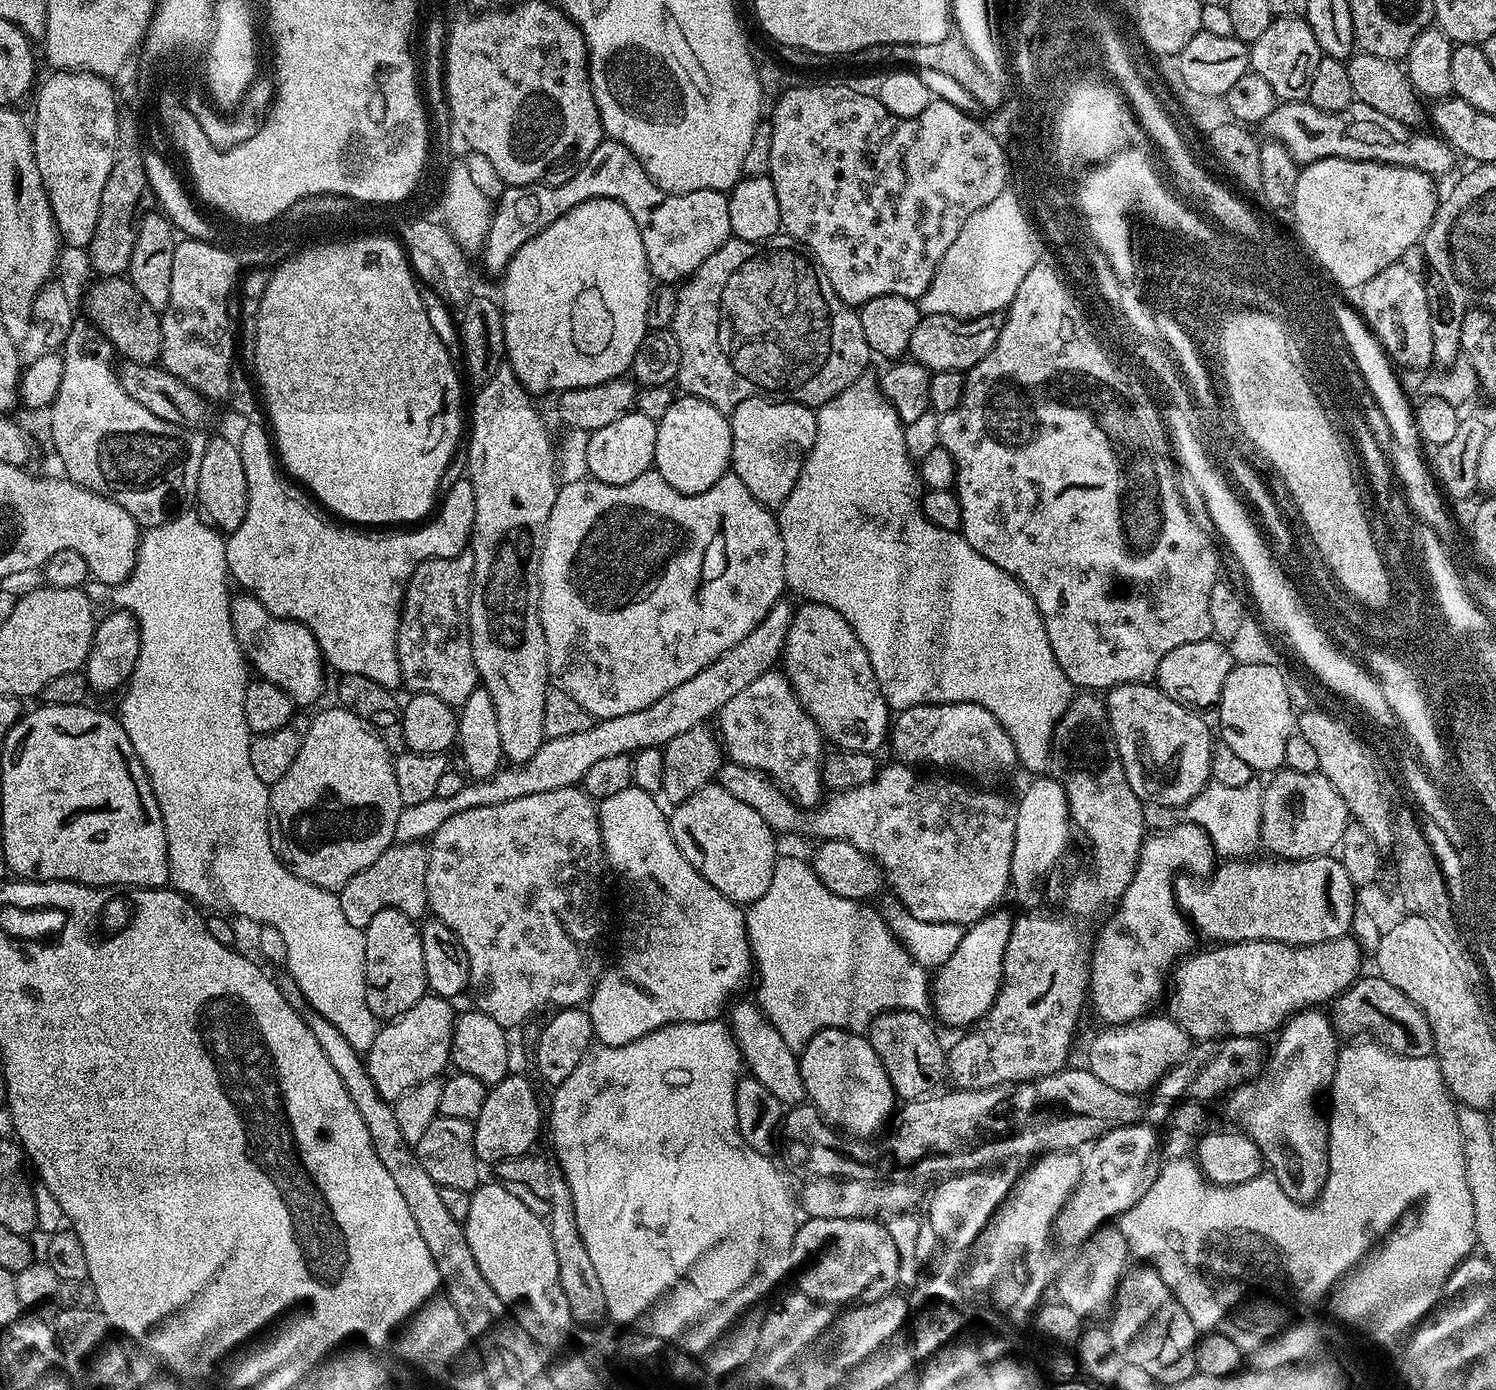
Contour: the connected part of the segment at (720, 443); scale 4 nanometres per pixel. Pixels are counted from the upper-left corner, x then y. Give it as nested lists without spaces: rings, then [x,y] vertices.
[[[684,394],[673,399],[656,426],[655,471],[682,494],[702,494],[729,471],[731,463],[732,425],[729,417],[696,396]]]

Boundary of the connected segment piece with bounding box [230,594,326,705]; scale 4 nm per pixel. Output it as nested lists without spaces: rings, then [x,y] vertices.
[[[233,595],[230,600],[232,625],[240,648],[255,675],[259,679],[274,682],[274,686],[292,697],[297,705],[314,703],[324,692],[326,665],[312,631],[297,620],[278,620],[255,596],[239,595]]]

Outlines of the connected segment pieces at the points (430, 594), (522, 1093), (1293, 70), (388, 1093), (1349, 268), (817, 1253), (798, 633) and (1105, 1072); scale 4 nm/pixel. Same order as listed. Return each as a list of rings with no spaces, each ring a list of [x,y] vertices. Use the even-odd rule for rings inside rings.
[[[470,550],[450,558],[439,556],[419,564],[404,587],[396,649],[400,678],[409,693],[434,694],[442,702],[459,706],[478,686],[468,629],[473,570],[474,554]]]
[[[508,1075],[505,1080],[488,1088],[486,1102],[482,1102],[482,1114],[474,1121],[474,1150],[485,1165],[494,1166],[500,1160],[523,1156],[533,1151],[532,1143],[540,1132],[540,1100],[532,1084],[524,1076]]]
[[[1277,16],[1272,19],[1270,26],[1266,26],[1266,31],[1261,37],[1251,41],[1250,68],[1251,71],[1262,74],[1262,78],[1266,78],[1277,101],[1307,101],[1310,82],[1314,82],[1321,55],[1318,42],[1314,38],[1314,30],[1310,30],[1307,19],[1298,16]]]
[[[425,994],[406,1014],[387,1021],[373,1036],[366,1053],[366,1067],[383,1100],[395,1102],[414,1086],[439,1077],[440,1071],[449,1067],[457,1013],[448,1004],[451,1003],[443,996]]]
[[[1326,158],[1301,167],[1298,186],[1290,205],[1290,213],[1296,219],[1296,232],[1304,248],[1311,246],[1314,255],[1328,264],[1335,275],[1335,287],[1359,290],[1378,270],[1403,261],[1406,250],[1417,247],[1423,241],[1430,222],[1436,213],[1437,181],[1413,168],[1393,164],[1375,164],[1369,160]]]
[[[807,1217],[797,1227],[792,1243],[792,1266],[795,1287],[812,1300],[829,1306],[848,1306],[853,1303],[877,1301],[883,1296],[893,1295],[896,1284],[901,1283],[900,1255],[894,1238],[890,1238],[887,1223],[873,1218],[814,1218]]]
[[[811,602],[801,605],[801,608],[797,607],[792,613],[782,653],[782,671],[792,684],[798,702],[802,702],[821,733],[827,739],[829,736],[836,743],[833,745],[837,749],[846,752],[879,753],[879,748],[883,744],[885,747],[890,736],[890,709],[870,666],[870,658],[866,650],[862,650],[862,642],[858,642],[858,634],[850,630],[850,622],[846,622],[846,618],[838,614],[838,610],[830,610],[830,606]]]
[[[1149,1014],[1141,1016],[1139,1020],[1132,1020],[1129,1024],[1114,1024],[1105,1027],[1105,1032],[1100,1032],[1092,1040],[1092,1045],[1088,1048],[1088,1060],[1086,1067],[1089,1068],[1106,1086],[1114,1086],[1114,1090],[1123,1092],[1135,1092],[1144,1094],[1144,1091],[1155,1089],[1156,1083],[1168,1073],[1169,1068],[1176,1064],[1181,1064],[1190,1051],[1190,1037],[1184,1031],[1181,1024],[1169,1018],[1167,1015]]]

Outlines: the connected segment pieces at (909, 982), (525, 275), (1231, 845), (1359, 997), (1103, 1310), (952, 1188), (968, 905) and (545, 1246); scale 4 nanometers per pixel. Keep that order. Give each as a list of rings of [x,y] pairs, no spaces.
[[[777,855],[770,890],[750,905],[746,919],[754,968],[758,976],[760,972],[760,989],[755,999],[763,1008],[764,1017],[776,1027],[778,1034],[782,1034],[782,1042],[793,1050],[803,1050],[809,1038],[824,1028],[846,1028],[863,1033],[873,1018],[893,1008],[929,1011],[929,969],[896,941],[896,936],[871,903],[842,898],[826,890],[805,859]]]
[[[594,198],[590,202],[582,202],[574,206],[566,214],[562,214],[550,226],[546,226],[530,242],[526,242],[510,258],[510,262],[502,273],[504,285],[500,288],[498,303],[504,314],[504,355],[507,367],[522,382],[529,394],[536,392],[553,392],[559,394],[568,388],[582,386],[598,386],[607,380],[619,380],[631,369],[634,354],[638,354],[638,346],[648,335],[650,329],[646,322],[646,302],[650,302],[650,294],[654,287],[652,272],[646,262],[646,246],[642,246],[642,234],[638,234],[638,226],[634,226],[634,218],[630,218],[630,210],[622,206],[622,202],[610,198]]]
[[[1252,779],[1246,786],[1222,786],[1210,782],[1188,804],[1184,805],[1183,815],[1191,823],[1199,824],[1202,830],[1212,839],[1216,847],[1217,857],[1244,858],[1249,855],[1252,847],[1260,844],[1260,827],[1262,814],[1260,813],[1260,797],[1262,784],[1259,779]]]
[[[1379,974],[1365,975],[1356,983],[1341,992],[1330,1004],[1332,1027],[1344,1038],[1356,1038],[1367,1034],[1371,1039],[1387,1046],[1392,1052],[1403,1056],[1422,1058],[1434,1052],[1434,1034],[1430,1030],[1430,1022],[1420,1007],[1402,990],[1390,986]]]
[[[1105,1226],[1093,1232],[1083,1244],[1075,1249],[1076,1252],[1064,1264],[1060,1277],[1055,1277],[1054,1292],[1058,1295],[1059,1303],[1070,1306],[1074,1314],[1081,1318],[1088,1316],[1107,1317],[1112,1311],[1116,1298],[1116,1288],[1124,1277],[1130,1264],[1128,1243],[1119,1227]]]
[[[977,1170],[974,1172],[957,1172],[948,1174],[943,1177],[944,1180],[932,1192],[932,1197],[928,1200],[928,1220],[926,1216],[926,1224],[932,1227],[932,1232],[948,1247],[948,1250],[959,1250],[968,1248],[970,1242],[974,1242],[974,1238],[978,1238],[978,1234],[982,1234],[982,1230],[990,1222],[992,1215],[1000,1209],[1000,1204],[1008,1197],[1008,1193],[1012,1191],[1013,1181],[1008,1180],[1008,1176],[1004,1172],[996,1172],[1000,1170]]]
[[[731,762],[721,763],[719,770],[716,772],[715,783],[722,786],[722,790],[730,790],[730,794],[734,794],[734,798],[739,798],[741,802],[746,802],[746,806],[751,806],[753,810],[758,810],[758,814],[762,814],[762,818],[766,818],[766,822],[772,827],[772,831],[777,834],[783,832],[792,832],[797,828],[800,832],[805,832],[808,836],[820,836],[821,841],[826,840],[848,840],[854,846],[858,846],[858,850],[862,850],[862,854],[866,854],[871,860],[875,860],[877,866],[880,867],[883,879],[890,887],[891,895],[902,902],[902,906],[906,906],[906,910],[910,910],[910,914],[914,914],[914,918],[922,918],[922,922],[950,922],[961,926],[971,926],[977,924],[985,916],[989,915],[997,907],[996,903],[1003,898],[1008,892],[1008,884],[1013,883],[1012,878],[1012,855],[1015,848],[1016,834],[1016,805],[1010,799],[1007,800],[1000,792],[979,792],[976,788],[971,788],[968,784],[959,784],[956,780],[939,780],[936,776],[928,776],[925,780],[920,780],[920,776],[915,767],[901,764],[899,762],[891,762],[877,771],[876,777],[870,782],[866,782],[857,788],[846,788],[836,790],[831,793],[832,797],[825,799],[819,806],[813,807],[811,810],[801,810],[796,801],[772,779],[771,776],[747,768],[741,764]]]
[[[499,1182],[481,1183],[480,1187],[470,1195],[470,1210],[464,1221],[466,1242],[474,1254],[474,1262],[478,1262],[478,1270],[482,1270],[482,1278],[490,1282],[494,1294],[502,1298],[512,1317],[520,1323],[522,1330],[530,1334],[535,1344],[541,1349],[549,1350],[560,1344],[568,1336],[570,1317],[566,1306],[566,1294],[562,1294],[562,1286],[558,1282],[558,1258],[554,1254],[554,1238],[550,1238],[548,1221],[540,1216],[522,1198],[514,1198],[510,1190]]]

